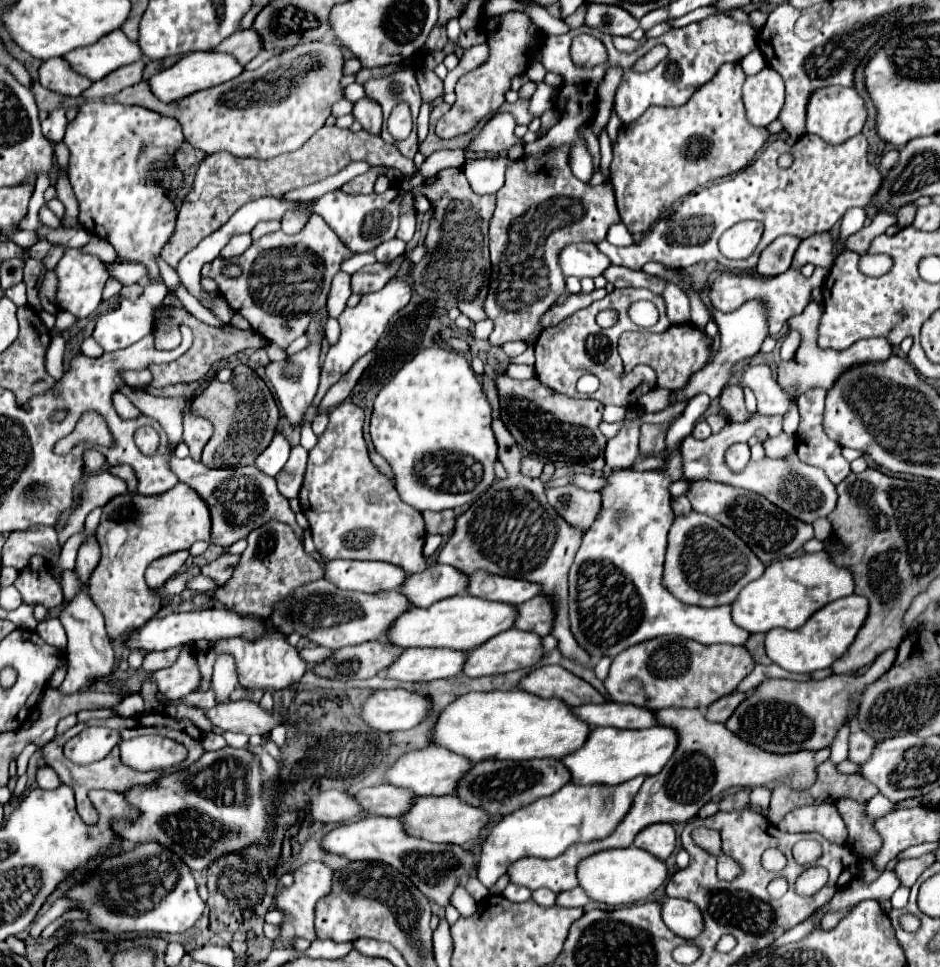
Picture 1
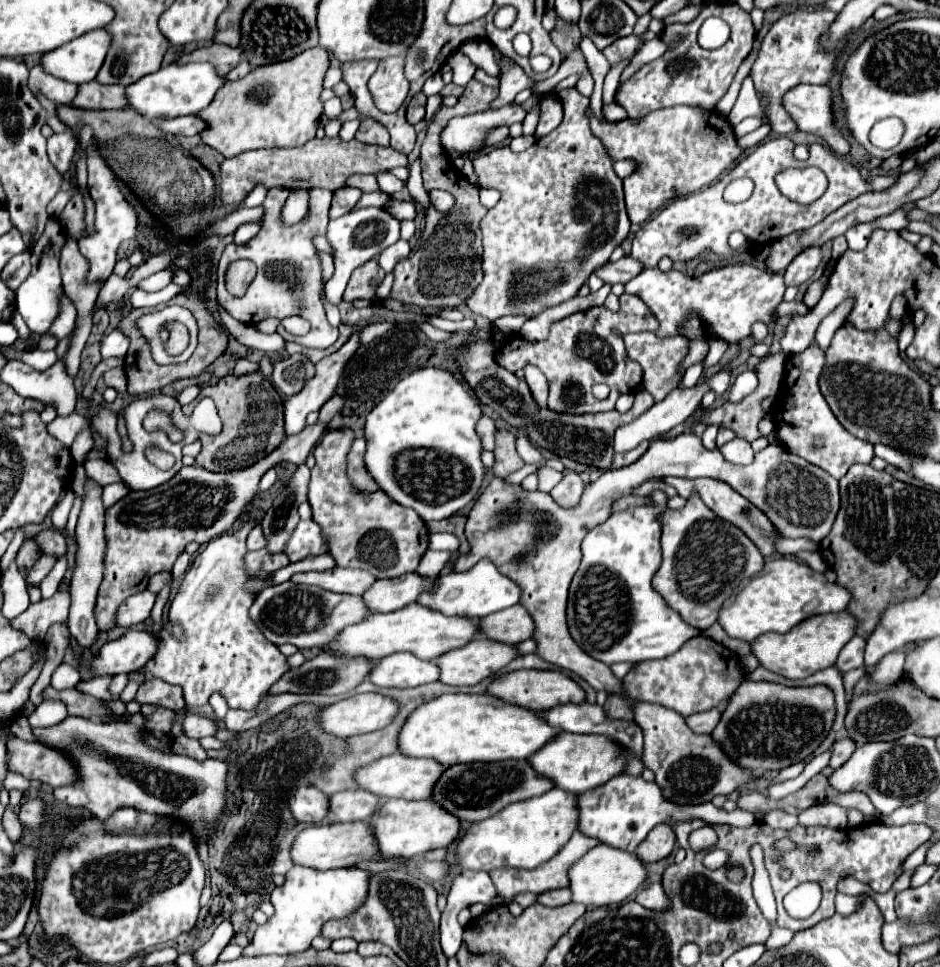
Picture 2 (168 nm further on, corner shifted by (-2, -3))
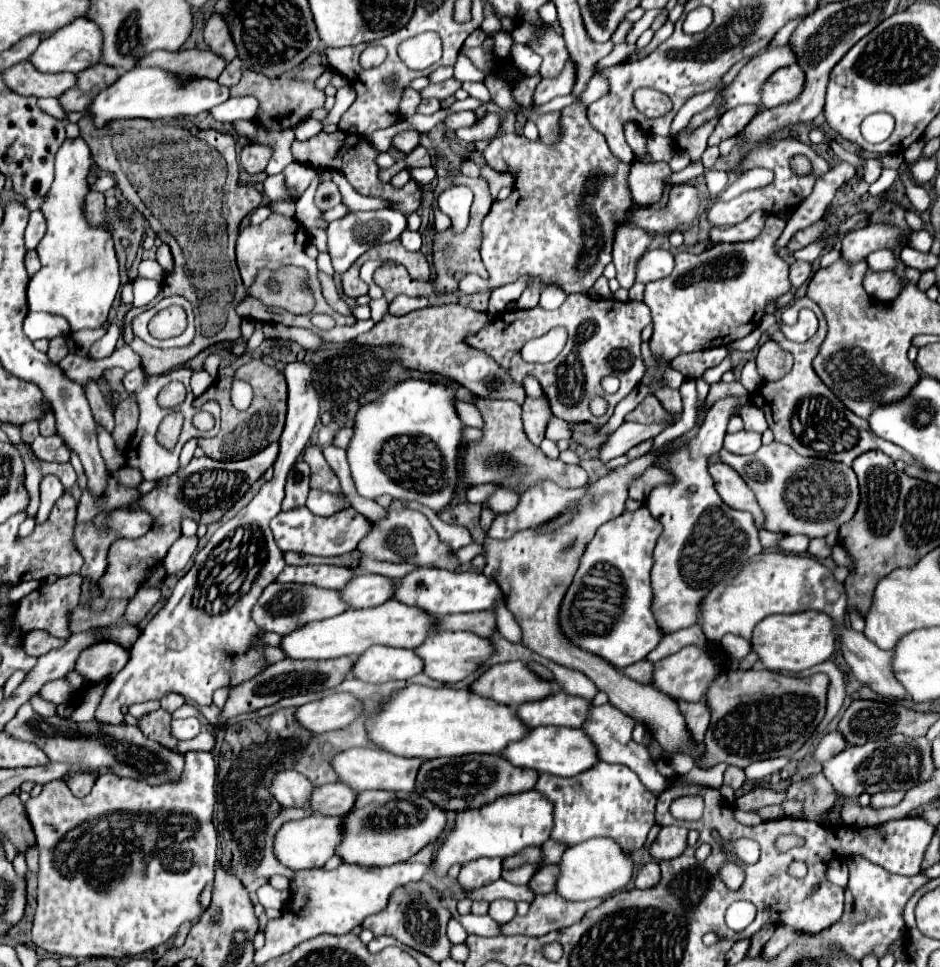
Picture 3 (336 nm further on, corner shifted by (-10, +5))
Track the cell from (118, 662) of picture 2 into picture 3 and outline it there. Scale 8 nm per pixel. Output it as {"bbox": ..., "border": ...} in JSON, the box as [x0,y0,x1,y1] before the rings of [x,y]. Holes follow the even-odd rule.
{"bbox":[74,642,130,684],"border":[[[100,642],[84,648],[74,664],[74,670],[88,682],[96,684],[106,676],[112,676],[124,668],[128,662],[130,650],[110,644],[110,642]]]}

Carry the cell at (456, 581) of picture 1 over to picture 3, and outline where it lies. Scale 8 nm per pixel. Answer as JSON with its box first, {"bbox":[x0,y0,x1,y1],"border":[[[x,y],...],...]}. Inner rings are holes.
{"bbox":[340,574,394,608],"border":[[[356,574],[340,594],[350,608],[370,608],[390,600],[394,596],[394,584],[394,578],[380,574]]]}

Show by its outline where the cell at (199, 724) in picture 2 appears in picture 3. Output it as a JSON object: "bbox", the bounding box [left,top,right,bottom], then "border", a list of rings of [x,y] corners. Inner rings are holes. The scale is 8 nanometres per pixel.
{"bbox":[170,718,200,740],"border":[[[198,718],[172,720],[170,734],[172,734],[176,740],[190,740],[190,738],[198,736],[198,732],[200,732],[200,720],[198,720]]]}

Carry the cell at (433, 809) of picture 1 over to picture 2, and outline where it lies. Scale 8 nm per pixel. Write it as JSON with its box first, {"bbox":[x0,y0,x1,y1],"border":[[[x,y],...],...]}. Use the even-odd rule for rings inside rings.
{"bbox":[370,800,460,858],"border":[[[386,800],[386,804],[370,818],[370,822],[382,854],[390,858],[412,858],[434,848],[448,848],[460,832],[460,820],[456,820],[456,816],[450,812],[444,812],[440,804],[432,804],[432,800]]]}

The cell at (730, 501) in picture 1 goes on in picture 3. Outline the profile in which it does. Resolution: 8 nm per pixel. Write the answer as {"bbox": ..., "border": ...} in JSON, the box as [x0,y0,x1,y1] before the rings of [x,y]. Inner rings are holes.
{"bbox":[710,462,764,524],"border":[[[714,462],[710,464],[710,476],[714,480],[716,492],[720,494],[720,498],[734,510],[746,510],[754,516],[756,524],[764,524],[764,514],[756,502],[754,492],[746,486],[746,482],[738,476],[736,470],[732,470],[728,464],[724,462]]]}

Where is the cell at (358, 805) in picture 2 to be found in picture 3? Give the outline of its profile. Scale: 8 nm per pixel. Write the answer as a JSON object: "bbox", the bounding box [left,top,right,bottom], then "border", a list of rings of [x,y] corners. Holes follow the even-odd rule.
{"bbox":[308,782,356,818],"border":[[[332,782],[314,788],[308,800],[308,808],[312,810],[312,814],[342,818],[352,810],[354,802],[356,802],[356,792],[352,792],[348,786],[340,782]]]}

